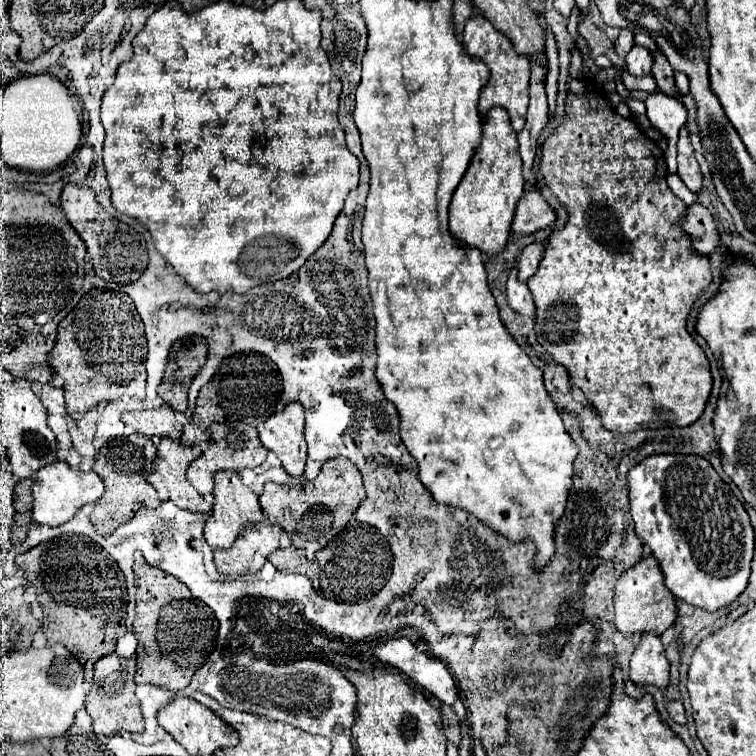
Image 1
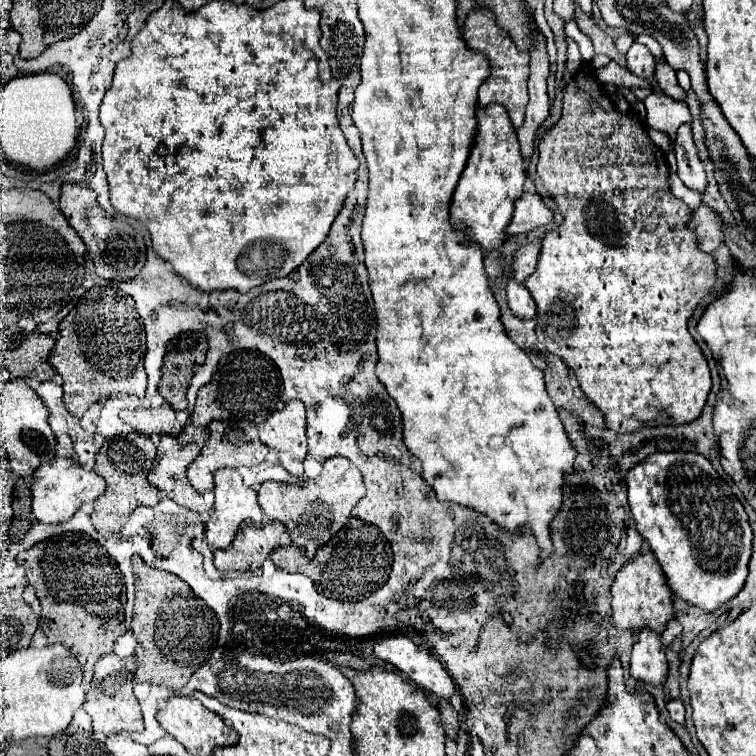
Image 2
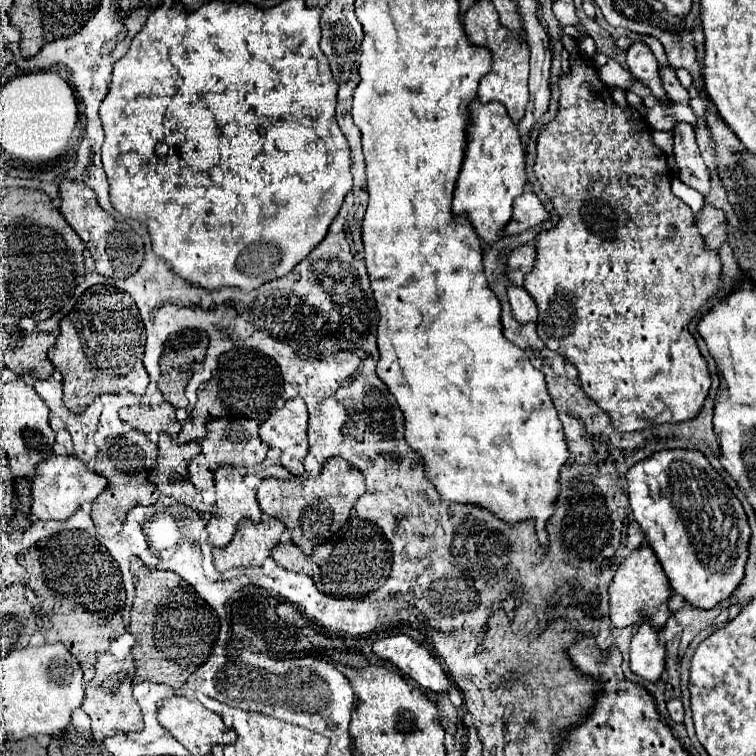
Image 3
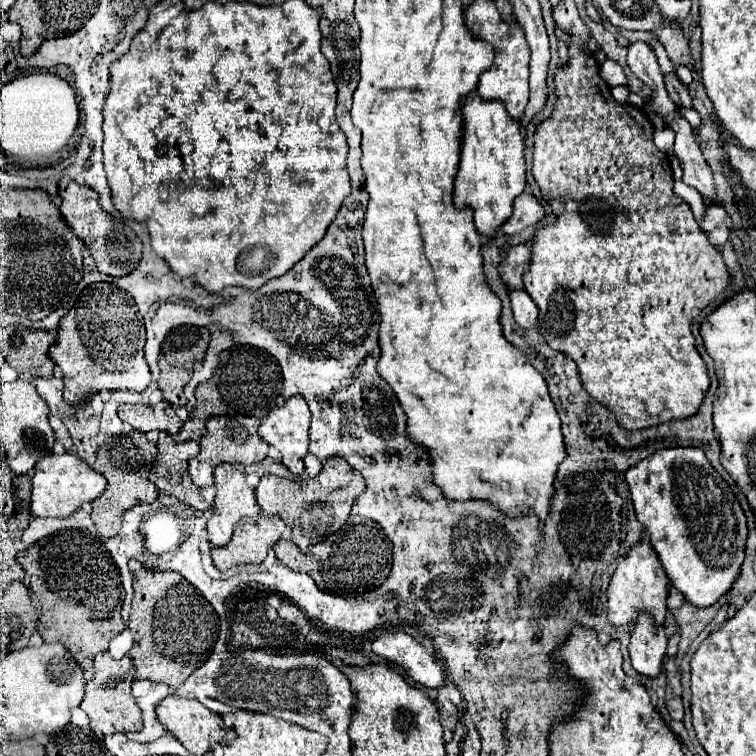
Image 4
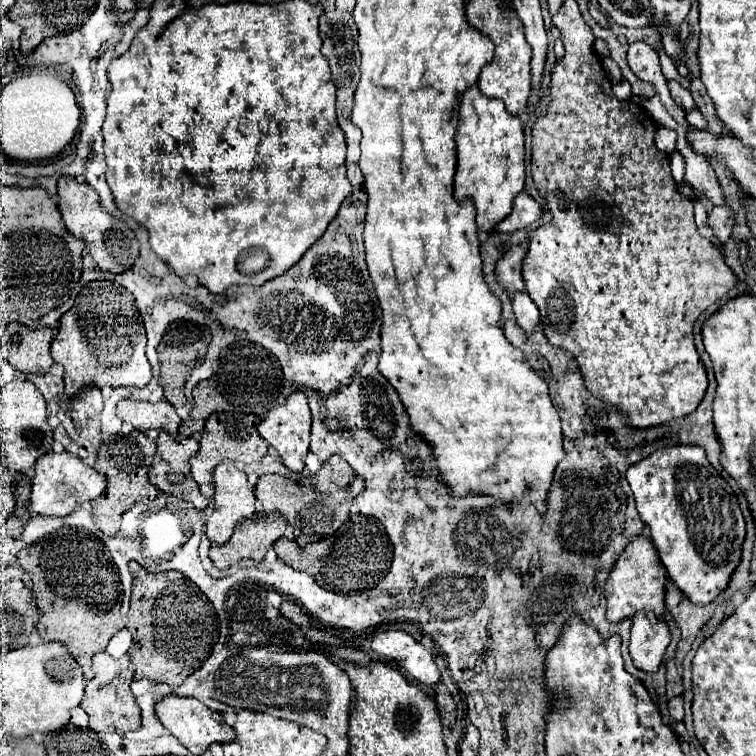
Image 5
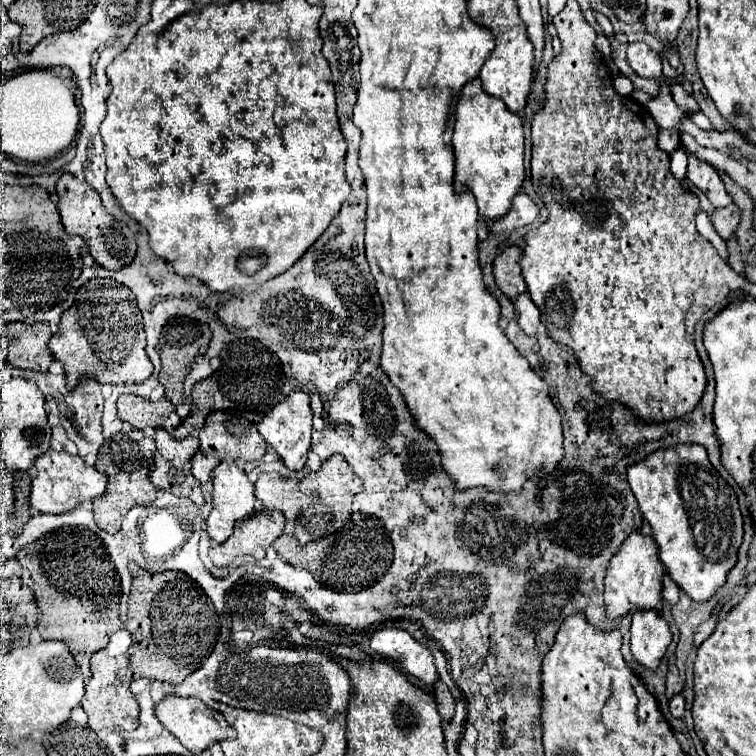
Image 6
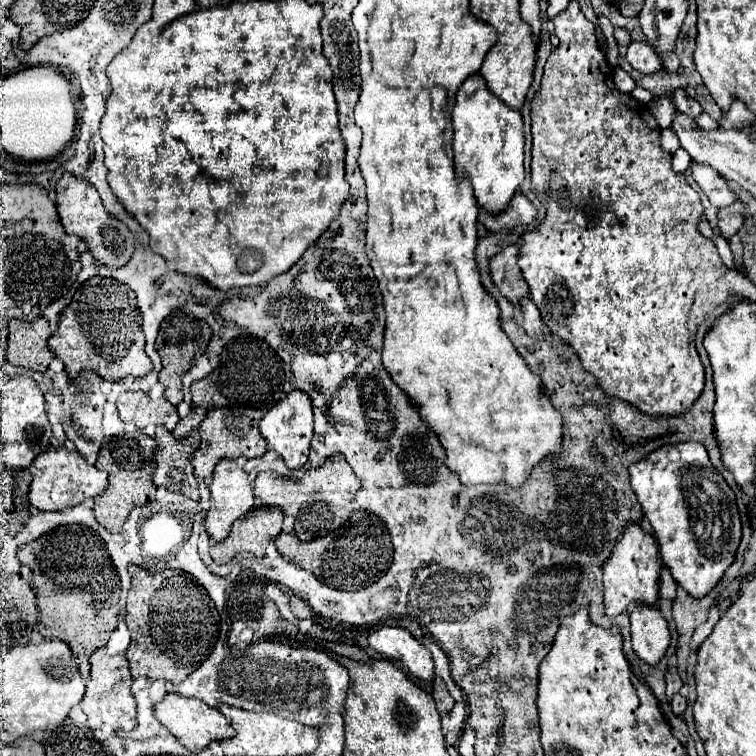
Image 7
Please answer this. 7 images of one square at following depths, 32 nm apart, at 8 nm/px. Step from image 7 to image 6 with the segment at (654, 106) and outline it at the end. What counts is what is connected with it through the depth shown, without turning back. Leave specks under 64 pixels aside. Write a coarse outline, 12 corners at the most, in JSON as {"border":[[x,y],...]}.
{"border":[[668,86],[646,108],[660,128],[676,128],[684,112]]}

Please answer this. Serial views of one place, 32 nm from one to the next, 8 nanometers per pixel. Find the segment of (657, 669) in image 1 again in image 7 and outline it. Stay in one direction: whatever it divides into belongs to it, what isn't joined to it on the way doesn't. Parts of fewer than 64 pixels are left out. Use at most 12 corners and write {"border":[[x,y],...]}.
{"border":[[656,606],[630,608],[632,648],[658,664],[670,644]]}

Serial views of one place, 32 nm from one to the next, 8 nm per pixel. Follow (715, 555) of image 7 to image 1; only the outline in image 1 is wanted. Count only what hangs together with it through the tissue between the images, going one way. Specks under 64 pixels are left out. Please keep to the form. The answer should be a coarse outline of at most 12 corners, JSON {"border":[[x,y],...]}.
{"border":[[706,458],[628,472],[636,534],[676,598],[744,592],[754,530]]}

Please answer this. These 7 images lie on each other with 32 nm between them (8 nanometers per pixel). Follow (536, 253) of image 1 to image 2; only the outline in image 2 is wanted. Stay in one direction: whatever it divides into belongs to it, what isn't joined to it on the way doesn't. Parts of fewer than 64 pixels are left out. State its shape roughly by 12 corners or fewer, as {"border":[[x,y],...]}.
{"border":[[538,242],[524,244],[512,256],[512,278],[524,282],[534,272]]}

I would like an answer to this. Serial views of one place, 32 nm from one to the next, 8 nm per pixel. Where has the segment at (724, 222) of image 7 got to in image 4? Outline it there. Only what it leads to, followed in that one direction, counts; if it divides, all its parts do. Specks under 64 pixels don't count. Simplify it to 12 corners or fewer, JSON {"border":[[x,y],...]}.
{"border":[[712,204],[702,230],[710,232],[712,246],[728,242],[730,216],[726,208]]}

